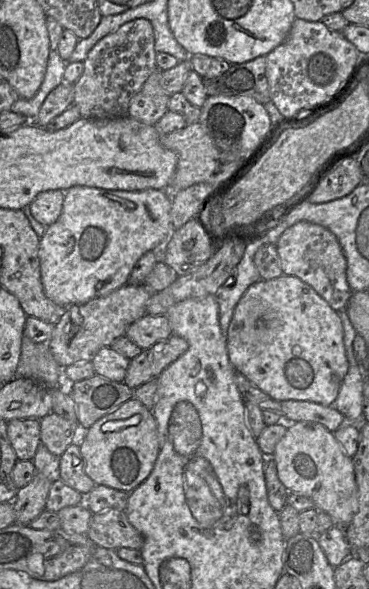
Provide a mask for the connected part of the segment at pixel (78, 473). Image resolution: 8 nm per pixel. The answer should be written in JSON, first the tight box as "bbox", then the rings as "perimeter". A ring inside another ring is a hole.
{"bbox":[57,442,96,495],"perimeter":[[[74,442],[57,460],[58,477],[69,487],[87,495],[96,485],[84,472],[79,442]]]}

